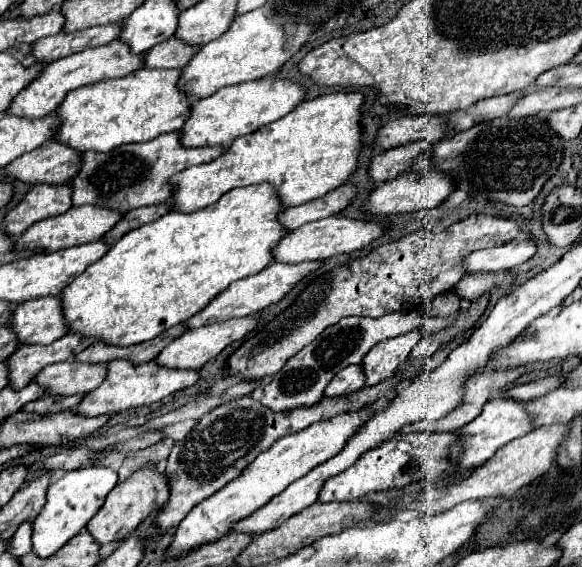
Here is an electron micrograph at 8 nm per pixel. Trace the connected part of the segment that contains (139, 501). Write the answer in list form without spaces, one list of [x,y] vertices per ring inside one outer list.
[[[145,465],[137,469],[127,481],[119,483],[105,499],[101,511],[89,521],[89,533],[97,539],[97,543],[105,545],[115,539],[123,539],[129,535],[143,519],[147,519],[153,511],[159,511],[169,499],[169,477],[159,473],[157,469]]]

